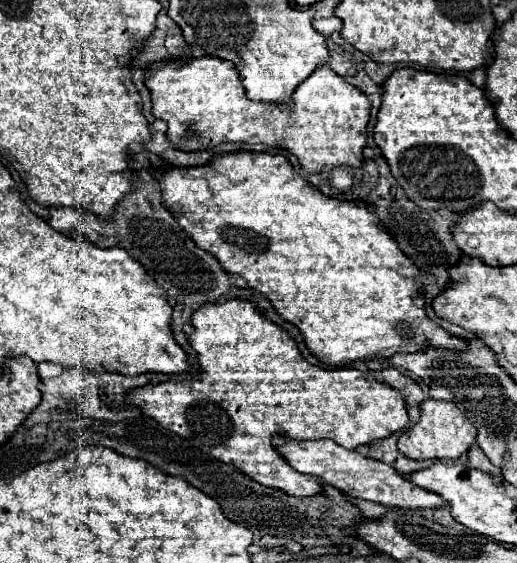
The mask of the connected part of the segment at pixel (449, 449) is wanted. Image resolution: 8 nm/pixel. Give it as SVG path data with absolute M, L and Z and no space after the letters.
M428 398L420 404L420 420L398 438L398 450L412 460L458 460L476 440L476 428L452 402Z

